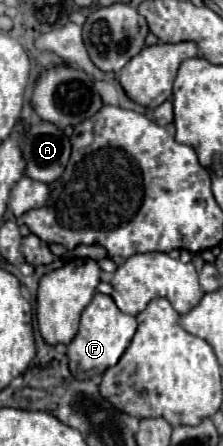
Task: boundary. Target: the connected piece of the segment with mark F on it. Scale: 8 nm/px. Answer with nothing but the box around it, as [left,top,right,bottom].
[67,293,137,379]

